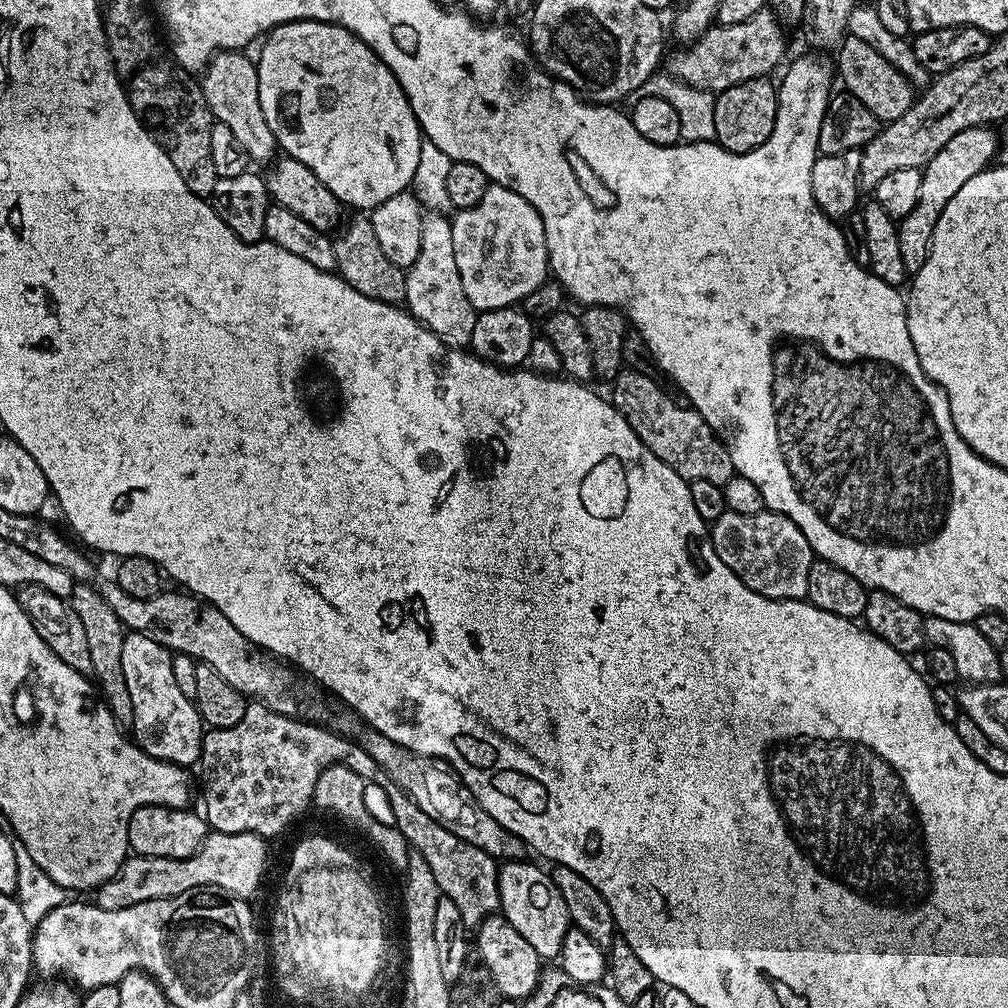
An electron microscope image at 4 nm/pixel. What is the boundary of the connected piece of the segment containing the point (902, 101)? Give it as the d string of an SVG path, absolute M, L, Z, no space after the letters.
M845 35L835 56L834 68L839 83L840 80L844 83L841 84L843 91L854 94L854 98L858 98L858 102L862 102L862 106L874 114L874 118L889 122L901 118L902 114L910 110L914 101L914 85L897 68L890 66L890 62L886 62L886 58L882 58L874 46L866 46L862 38Z

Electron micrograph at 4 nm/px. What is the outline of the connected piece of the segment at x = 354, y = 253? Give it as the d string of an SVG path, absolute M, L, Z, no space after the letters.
M356 214L352 221L345 223L335 233L332 245L336 259L336 272L354 290L374 298L378 302L386 302L397 306L404 304L406 298L406 272L405 269L394 266L390 258L382 250L378 237L374 235L374 226L371 219L364 214Z

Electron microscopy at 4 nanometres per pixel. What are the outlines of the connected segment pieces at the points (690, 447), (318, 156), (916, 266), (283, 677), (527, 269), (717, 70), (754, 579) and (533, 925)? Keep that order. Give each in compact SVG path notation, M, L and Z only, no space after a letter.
M621 370L610 384L612 404L622 414L622 418L626 418L640 441L682 479L689 482L701 479L723 486L734 475L732 459L726 446L705 422L702 414L698 414L691 406L679 408L656 382L653 377L641 372Z
M291 20L289 24L280 24L267 33L264 42L264 49L261 50L260 60L258 59L256 64L258 98L262 102L262 114L266 114L270 130L274 130L277 145L287 155L302 162L302 166L310 166L310 170L324 183L326 190L330 190L330 194L338 197L341 205L348 207L349 204L350 207L356 208L352 210L371 210L386 202L386 198L394 198L394 194L409 191L414 172L418 167L422 133L414 110L410 110L410 102L392 71L354 33L347 32L345 28L339 28L336 24L324 24L320 20Z
M983 126L962 130L955 134L950 142L938 151L934 158L922 169L922 187L918 193L918 202L910 214L906 214L897 223L898 246L902 249L902 262L906 262L906 270L914 274L922 270L926 258L930 258L930 242L934 238L934 226L946 210L946 202L962 190L962 186L979 172L983 172L997 159L998 132L995 127Z
M108 578L105 584L101 583L99 590L128 632L141 632L173 654L191 656L201 664L209 664L243 696L264 704L278 714L292 716L295 720L327 721L324 720L328 716L327 708L304 694L303 688L294 680L289 665L250 643L241 632L234 630L230 618L226 618L226 614L219 612L213 604L180 590L164 590L160 595L145 600L130 598L130 594L120 589L112 578Z
M489 183L478 206L461 208L455 215L451 217L454 258L458 262L462 290L466 290L466 298L470 298L470 306L474 306L477 313L519 305L526 294L534 294L534 290L538 290L538 286L549 279L546 230L542 226L538 210L534 210L534 206L530 206L530 202L522 198L522 194L514 194L514 190L501 184Z
M771 10L754 14L754 18L746 18L746 22L713 26L704 32L696 43L676 50L680 52L673 54L667 71L677 80L713 94L730 86L738 86L738 82L746 82L750 78L767 77L772 74L768 72L781 67L784 31L785 25Z
M724 511L711 525L712 545L750 590L771 600L803 600L808 595L806 585L814 553L806 534L780 512L762 511L758 514L734 514Z
M512 858L501 863L498 868L498 890L500 891L500 912L538 950L542 958L559 957L562 950L562 938L566 938L570 927L566 902L558 894L551 875L543 872L536 864L523 864L520 858Z

